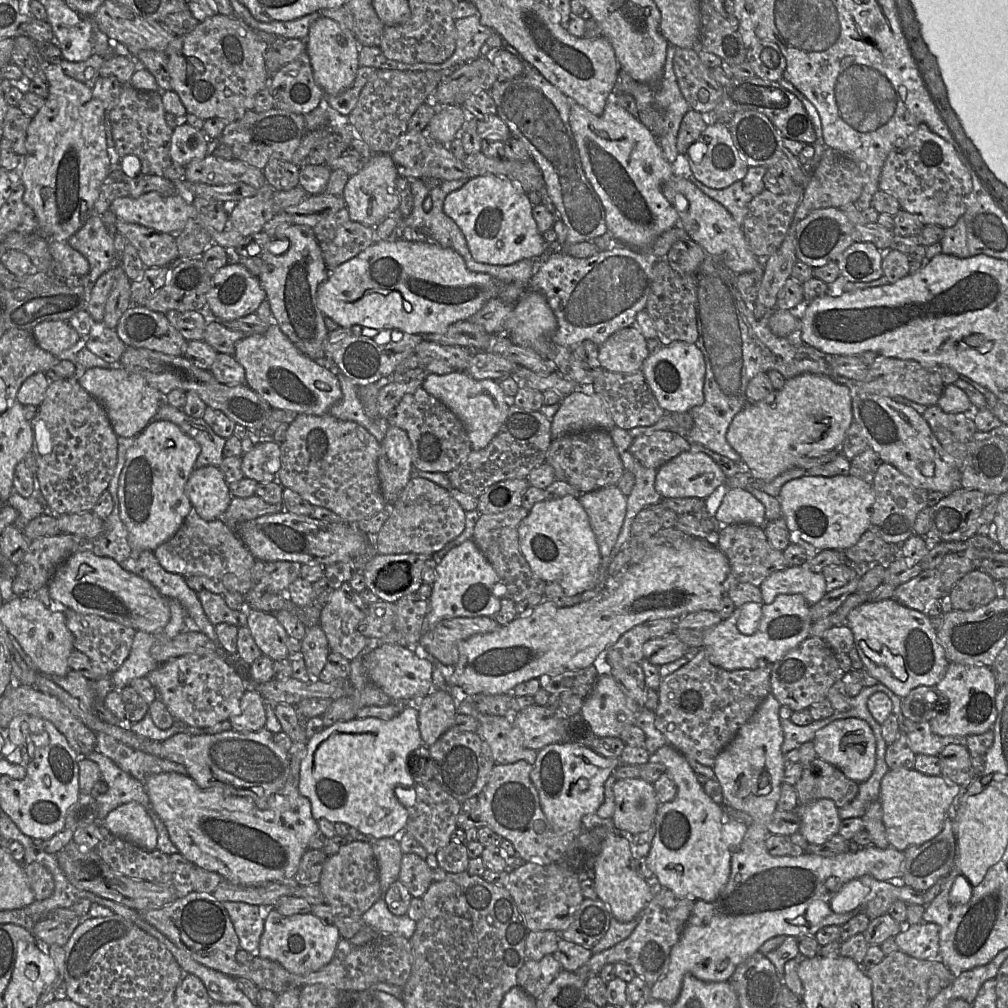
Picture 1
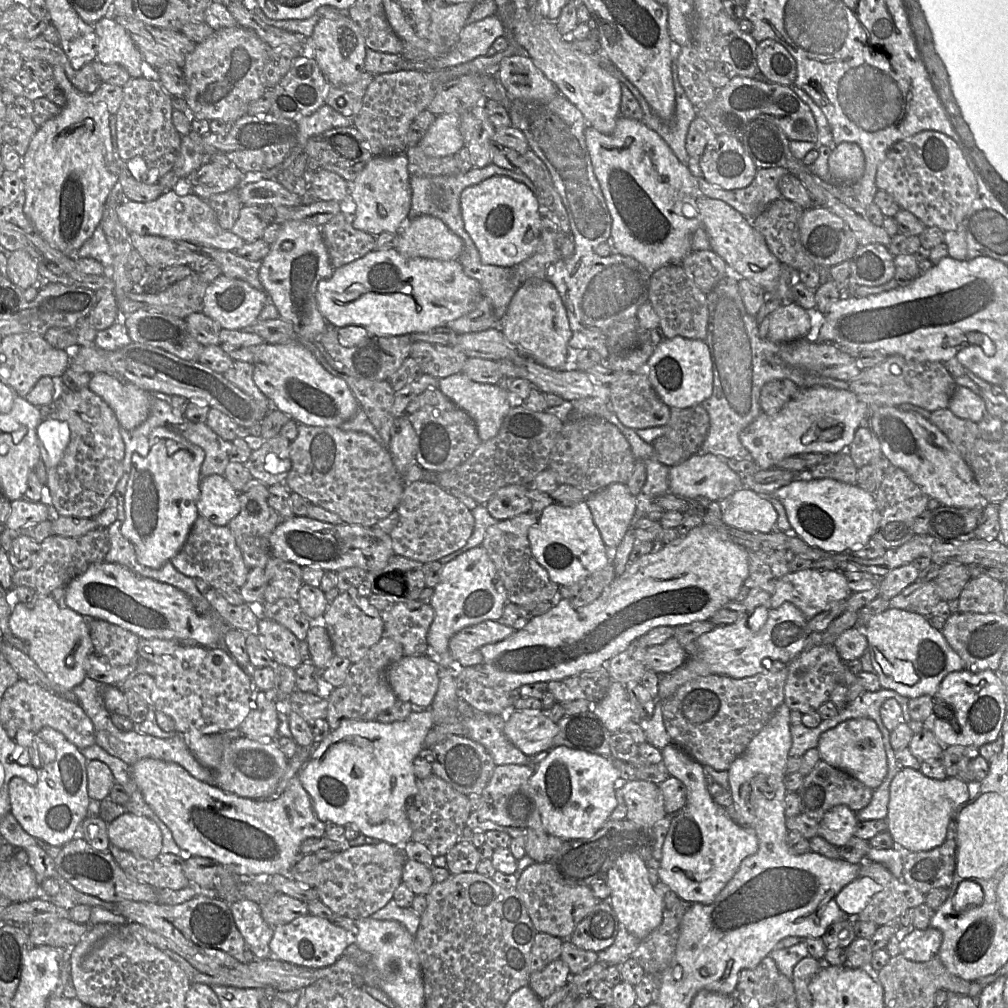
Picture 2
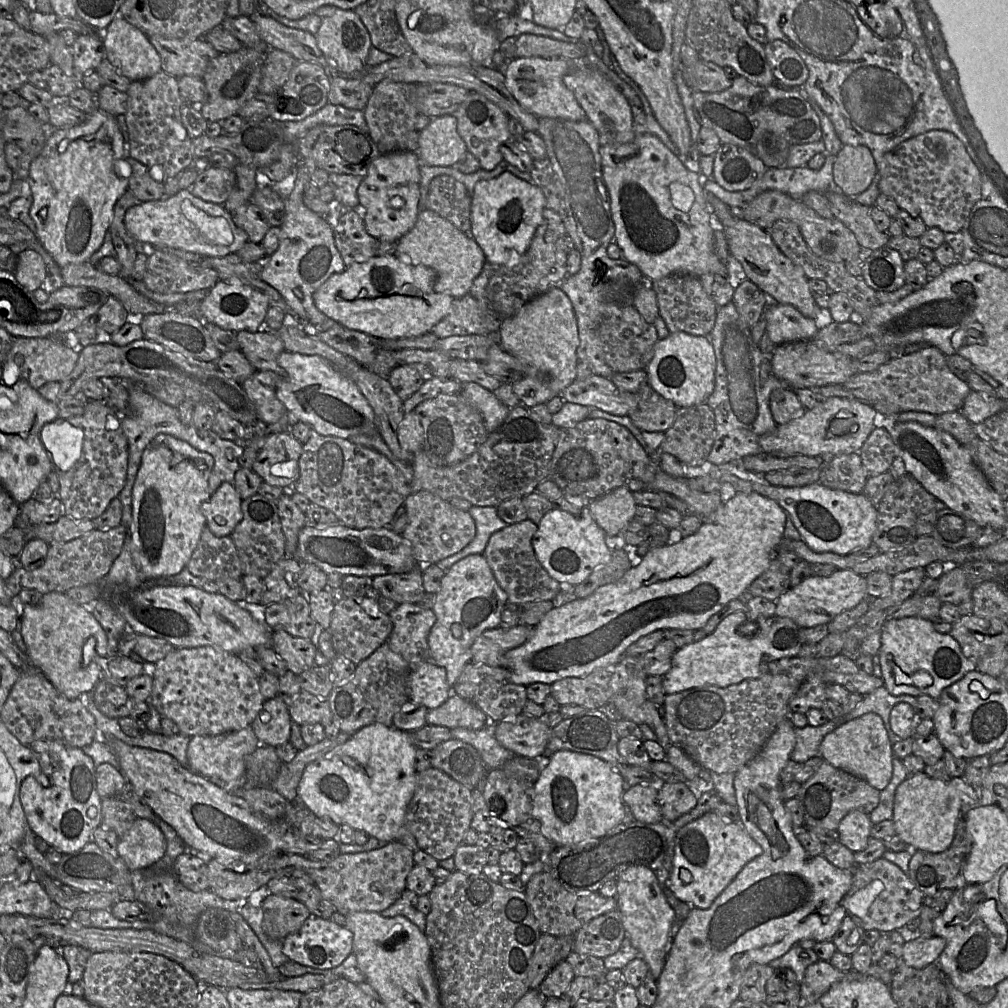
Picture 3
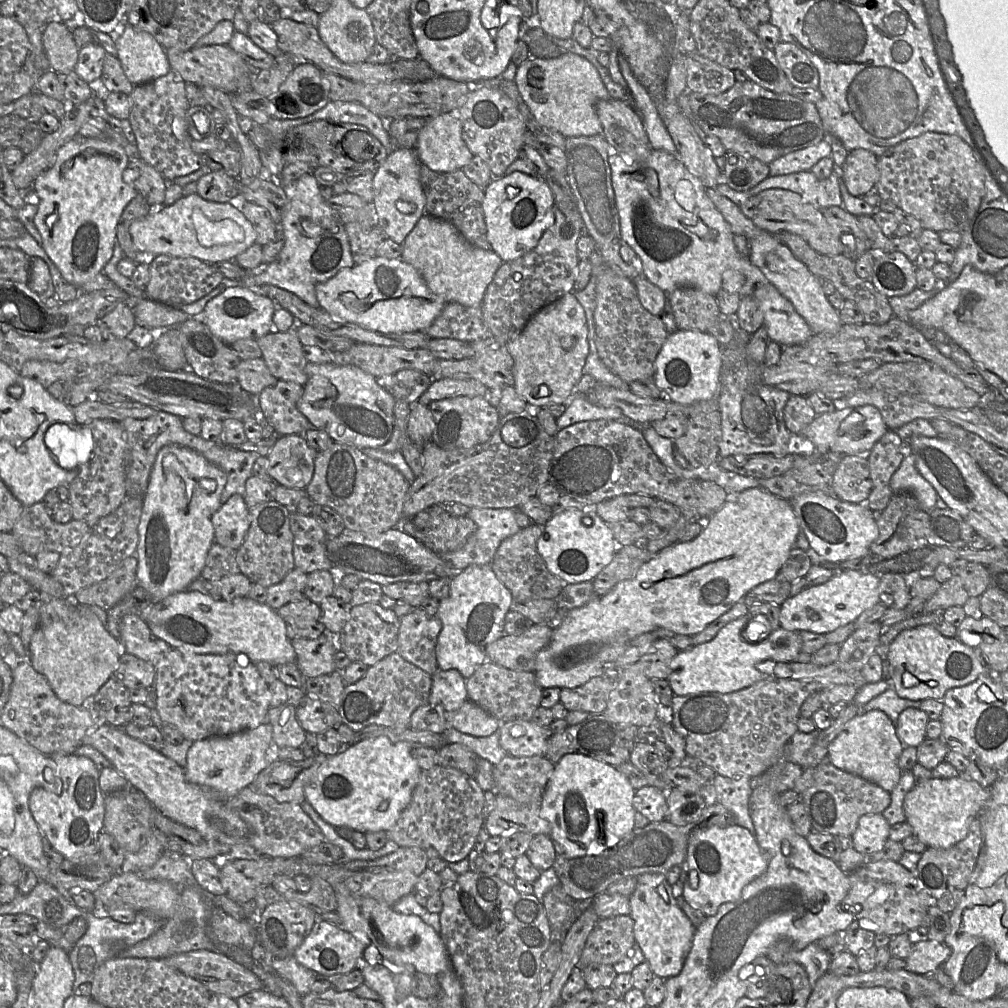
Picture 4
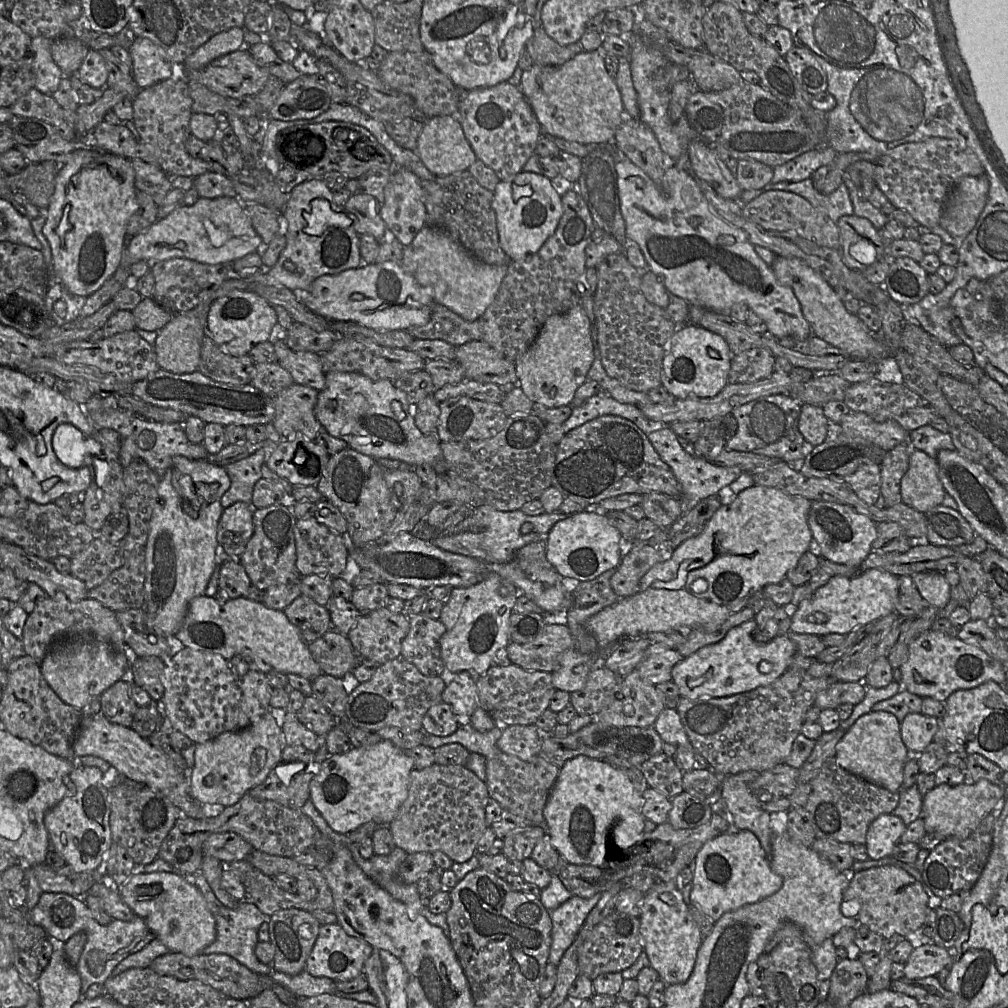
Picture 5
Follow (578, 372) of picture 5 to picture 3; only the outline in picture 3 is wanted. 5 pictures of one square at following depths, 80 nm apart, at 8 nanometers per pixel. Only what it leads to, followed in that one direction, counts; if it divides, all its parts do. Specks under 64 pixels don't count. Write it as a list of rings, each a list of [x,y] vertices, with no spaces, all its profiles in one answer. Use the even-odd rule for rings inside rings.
[[[552,288],[524,305],[517,314],[504,319],[498,332],[498,342],[502,348],[522,361],[528,368],[528,374],[513,383],[514,393],[521,405],[530,409],[537,404],[546,404],[577,379],[577,349],[579,334],[577,320],[572,303],[559,288]]]

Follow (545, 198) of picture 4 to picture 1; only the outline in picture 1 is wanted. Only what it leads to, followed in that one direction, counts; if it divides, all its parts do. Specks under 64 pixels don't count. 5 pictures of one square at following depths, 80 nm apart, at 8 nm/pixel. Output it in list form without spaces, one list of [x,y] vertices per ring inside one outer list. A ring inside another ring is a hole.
[[[494,174],[468,179],[461,188],[448,194],[443,203],[444,213],[461,229],[474,260],[490,265],[511,265],[521,260],[536,259],[545,255],[547,243],[537,228],[532,208],[528,195],[517,183]]]

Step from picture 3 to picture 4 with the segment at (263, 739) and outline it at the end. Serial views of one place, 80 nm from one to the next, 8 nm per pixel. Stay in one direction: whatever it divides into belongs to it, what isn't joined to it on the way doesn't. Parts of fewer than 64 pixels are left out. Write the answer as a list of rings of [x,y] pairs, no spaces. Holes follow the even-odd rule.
[[[283,704],[271,707],[265,721],[272,726],[272,739],[277,748],[300,748],[305,743],[307,733],[296,717],[294,706]]]

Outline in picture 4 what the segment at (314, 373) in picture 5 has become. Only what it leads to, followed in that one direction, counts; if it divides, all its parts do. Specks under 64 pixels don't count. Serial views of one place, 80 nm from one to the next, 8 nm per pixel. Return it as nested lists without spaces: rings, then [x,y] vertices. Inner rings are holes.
[[[295,329],[272,331],[256,341],[261,348],[262,359],[278,380],[305,385],[308,379],[305,367],[309,359]]]

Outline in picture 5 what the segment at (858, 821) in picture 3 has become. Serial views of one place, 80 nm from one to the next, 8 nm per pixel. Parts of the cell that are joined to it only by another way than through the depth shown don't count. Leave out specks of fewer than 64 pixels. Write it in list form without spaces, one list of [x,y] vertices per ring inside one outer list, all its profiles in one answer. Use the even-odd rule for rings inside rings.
[[[882,814],[869,826],[865,847],[872,860],[892,855],[907,825],[894,814]]]

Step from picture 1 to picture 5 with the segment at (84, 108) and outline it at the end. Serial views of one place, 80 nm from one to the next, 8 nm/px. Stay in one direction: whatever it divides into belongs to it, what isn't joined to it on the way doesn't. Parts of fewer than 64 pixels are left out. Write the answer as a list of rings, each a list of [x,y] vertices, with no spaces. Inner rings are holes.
[[[100,149],[73,153],[72,159],[56,175],[43,226],[43,233],[51,247],[55,273],[64,287],[73,294],[88,297],[116,272],[124,249],[126,227],[137,209],[134,170],[130,159]]]

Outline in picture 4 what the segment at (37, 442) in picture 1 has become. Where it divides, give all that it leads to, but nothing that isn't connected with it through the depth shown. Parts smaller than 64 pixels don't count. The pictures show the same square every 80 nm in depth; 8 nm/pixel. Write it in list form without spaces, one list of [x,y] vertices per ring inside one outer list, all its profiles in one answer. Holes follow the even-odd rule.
[[[94,419],[80,426],[85,426],[91,431],[94,439],[94,448],[90,453],[89,458],[78,466],[75,478],[67,485],[69,492],[68,502],[71,505],[73,520],[82,521],[89,526],[94,527],[100,518],[116,509],[122,504],[125,498],[129,450],[126,441],[126,433],[117,421]]]

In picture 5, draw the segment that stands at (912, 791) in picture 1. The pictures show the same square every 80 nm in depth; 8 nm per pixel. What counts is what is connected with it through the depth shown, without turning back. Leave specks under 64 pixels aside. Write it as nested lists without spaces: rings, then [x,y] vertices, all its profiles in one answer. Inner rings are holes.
[[[988,780],[969,781],[958,785],[939,784],[922,798],[921,818],[927,833],[939,833],[946,838],[967,838],[980,821],[995,811],[1006,797],[1001,783]]]

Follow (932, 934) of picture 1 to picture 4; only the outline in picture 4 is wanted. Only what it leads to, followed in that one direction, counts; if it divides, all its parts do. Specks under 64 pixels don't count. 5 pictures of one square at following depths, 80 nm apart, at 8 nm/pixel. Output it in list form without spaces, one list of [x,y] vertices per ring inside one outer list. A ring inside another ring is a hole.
[[[920,940],[912,944],[910,954],[905,959],[908,971],[919,975],[932,975],[943,968],[951,955],[951,949],[944,942]]]

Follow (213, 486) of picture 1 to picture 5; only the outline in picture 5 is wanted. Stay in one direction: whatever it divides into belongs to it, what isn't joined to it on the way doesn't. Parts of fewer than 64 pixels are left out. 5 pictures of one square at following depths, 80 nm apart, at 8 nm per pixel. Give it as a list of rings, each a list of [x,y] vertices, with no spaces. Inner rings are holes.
[[[236,502],[223,509],[217,528],[217,541],[231,559],[239,559],[253,535],[253,509]]]

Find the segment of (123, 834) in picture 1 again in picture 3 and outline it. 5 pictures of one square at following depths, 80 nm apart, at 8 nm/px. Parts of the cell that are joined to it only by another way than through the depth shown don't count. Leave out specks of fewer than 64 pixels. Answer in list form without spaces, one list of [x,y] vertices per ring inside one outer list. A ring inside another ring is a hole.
[[[137,818],[118,841],[117,851],[132,872],[150,870],[161,861],[166,851],[166,838],[152,821]]]

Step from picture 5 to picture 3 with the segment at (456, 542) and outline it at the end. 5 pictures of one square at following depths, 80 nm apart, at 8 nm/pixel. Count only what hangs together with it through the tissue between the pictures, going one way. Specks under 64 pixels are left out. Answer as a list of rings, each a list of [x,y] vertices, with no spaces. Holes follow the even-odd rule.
[[[472,506],[469,513],[476,524],[476,535],[464,549],[437,562],[438,566],[445,571],[471,554],[484,554],[492,534],[508,525],[499,517],[496,507]]]

